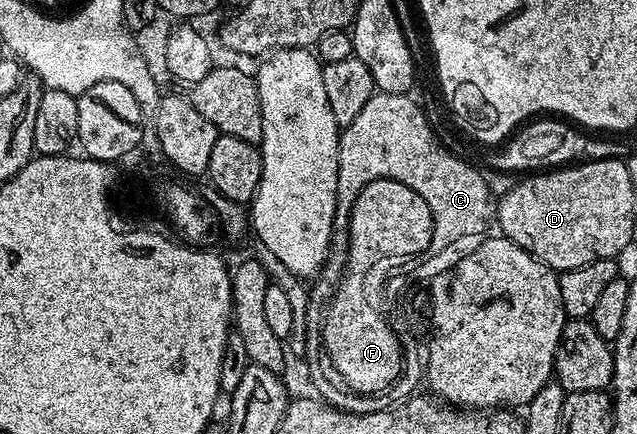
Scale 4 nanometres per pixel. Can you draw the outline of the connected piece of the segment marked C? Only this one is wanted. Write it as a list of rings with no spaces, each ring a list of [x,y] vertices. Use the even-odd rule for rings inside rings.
[[[386,92],[372,95],[362,113],[358,113],[358,117],[341,130],[334,229],[342,231],[347,228],[348,216],[351,216],[356,199],[365,187],[384,181],[380,179],[389,179],[389,184],[401,183],[414,189],[414,193],[430,205],[431,250],[444,251],[459,239],[468,239],[471,235],[483,236],[483,231],[491,223],[493,226],[494,195],[492,199],[487,181],[466,160],[451,155],[436,140],[423,109],[412,98],[411,94]]]

